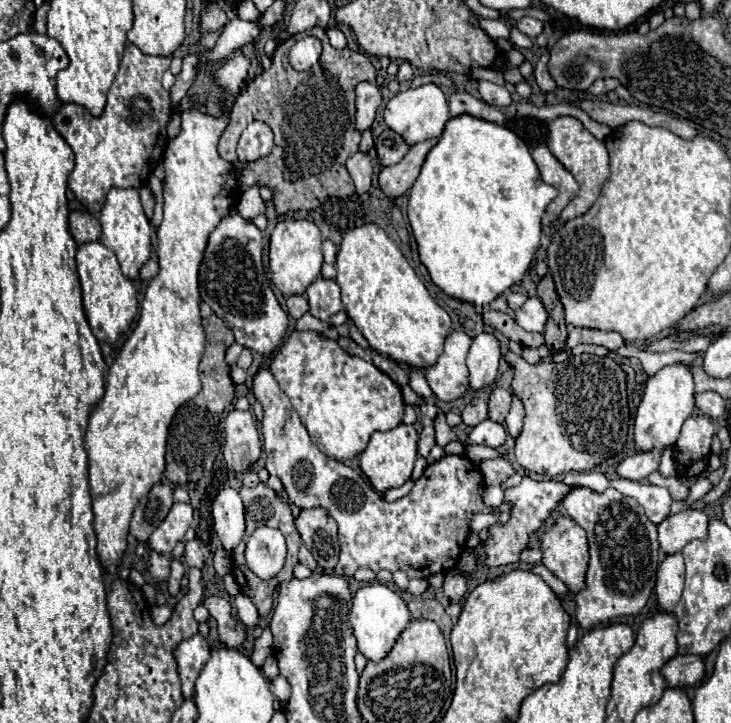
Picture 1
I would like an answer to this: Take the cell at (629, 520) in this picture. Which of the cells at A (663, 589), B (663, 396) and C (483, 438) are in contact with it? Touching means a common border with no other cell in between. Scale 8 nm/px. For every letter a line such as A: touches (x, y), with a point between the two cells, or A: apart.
A: touches (655, 578)
B: apart
C: apart

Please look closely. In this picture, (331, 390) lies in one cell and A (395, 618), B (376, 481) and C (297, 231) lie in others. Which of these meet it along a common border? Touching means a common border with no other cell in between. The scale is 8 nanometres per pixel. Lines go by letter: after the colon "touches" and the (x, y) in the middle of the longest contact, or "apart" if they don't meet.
A: apart
B: touches (373, 433)
C: apart

